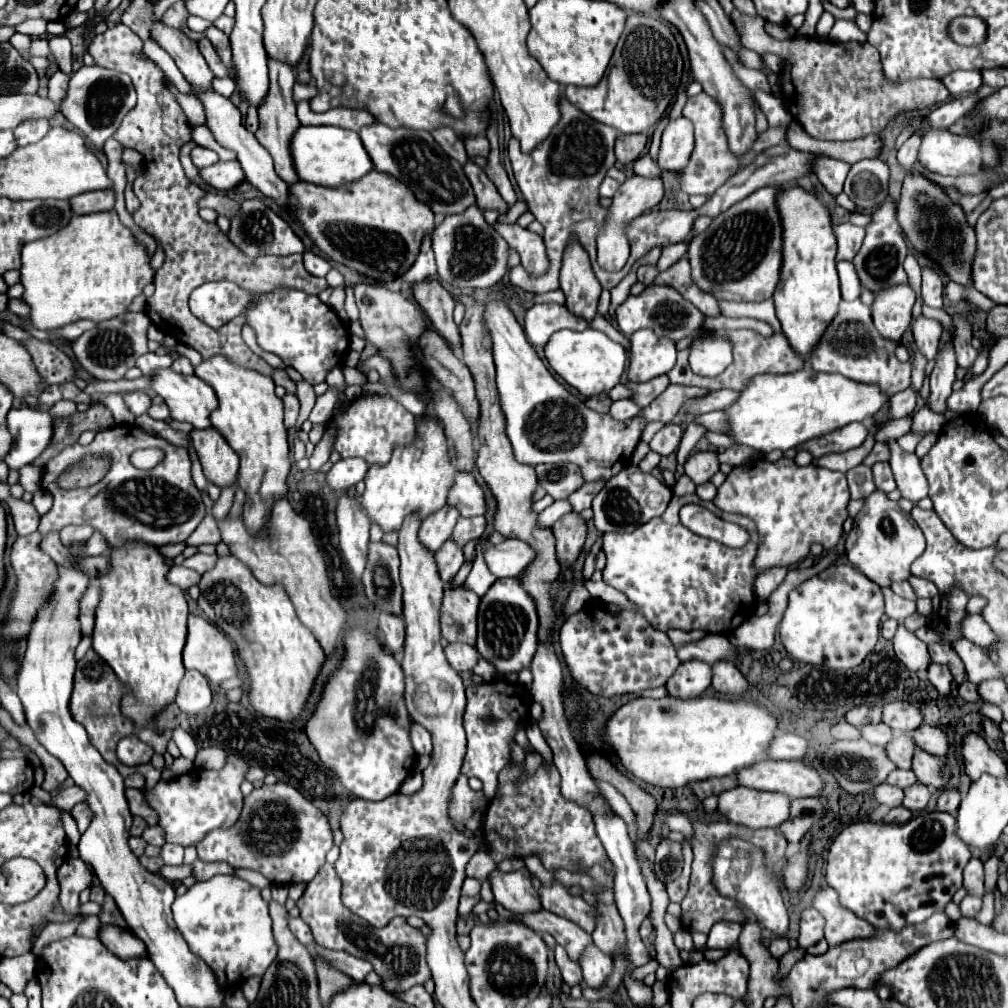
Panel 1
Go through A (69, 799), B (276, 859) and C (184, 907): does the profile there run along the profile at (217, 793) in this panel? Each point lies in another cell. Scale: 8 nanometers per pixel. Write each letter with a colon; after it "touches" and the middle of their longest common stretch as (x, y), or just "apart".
A: apart
B: touches (224, 828)
C: apart

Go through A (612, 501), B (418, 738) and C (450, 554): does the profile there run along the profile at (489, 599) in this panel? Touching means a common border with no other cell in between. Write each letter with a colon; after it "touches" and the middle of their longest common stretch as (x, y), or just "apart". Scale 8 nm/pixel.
A: apart
B: apart
C: apart

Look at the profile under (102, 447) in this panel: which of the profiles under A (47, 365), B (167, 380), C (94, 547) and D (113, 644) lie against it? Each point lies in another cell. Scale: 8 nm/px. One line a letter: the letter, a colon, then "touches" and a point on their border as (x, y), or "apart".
A: apart
B: apart
C: touches (104, 537)
D: touches (136, 541)

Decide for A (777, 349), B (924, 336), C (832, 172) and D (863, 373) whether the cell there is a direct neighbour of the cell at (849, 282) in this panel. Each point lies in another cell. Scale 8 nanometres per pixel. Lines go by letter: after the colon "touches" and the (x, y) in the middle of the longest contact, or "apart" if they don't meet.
A: apart
B: apart
C: apart
D: touches (850, 300)

